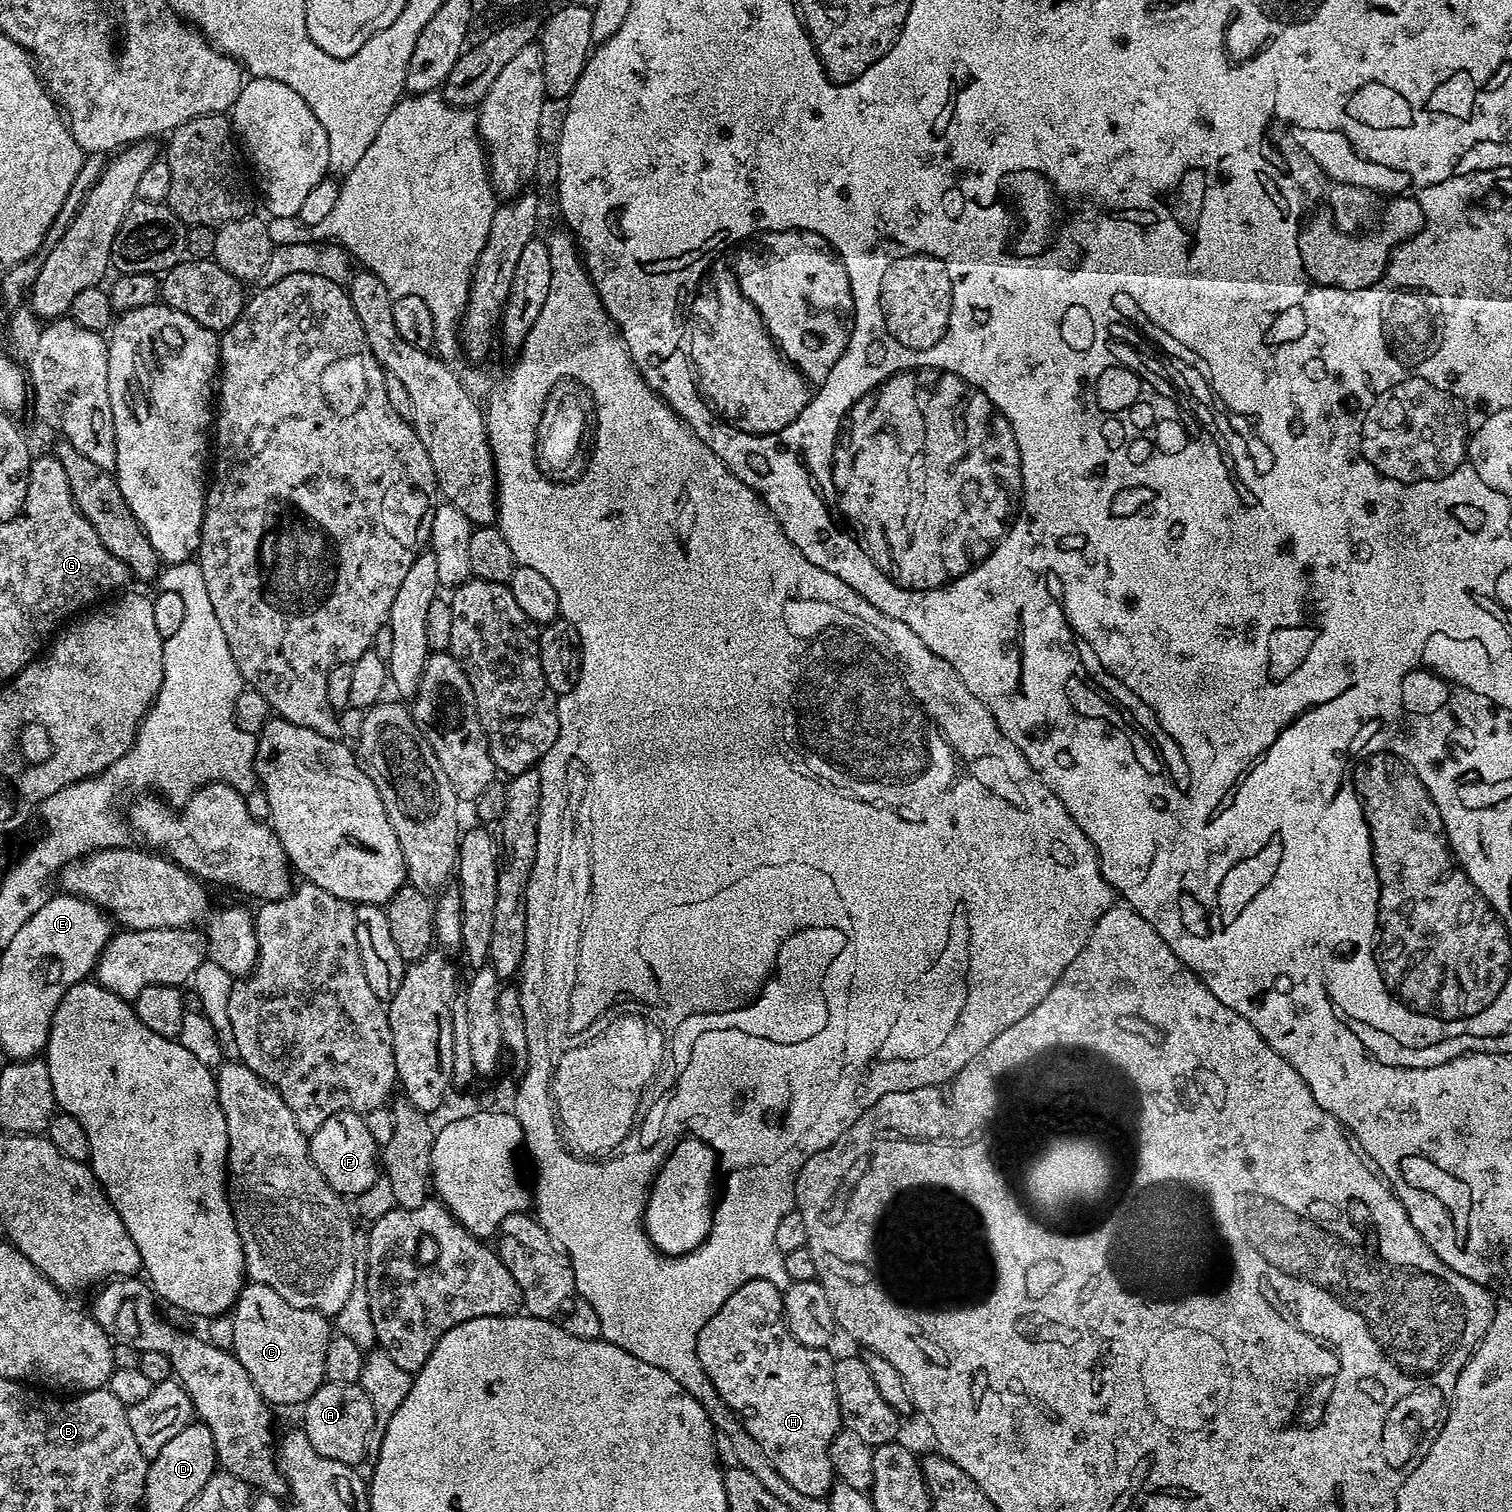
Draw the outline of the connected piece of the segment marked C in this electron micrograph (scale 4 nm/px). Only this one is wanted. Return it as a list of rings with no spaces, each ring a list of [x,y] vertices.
[[[251,1282],[240,1289],[231,1316],[230,1351],[242,1362],[246,1374],[250,1374],[254,1386],[269,1405],[303,1406],[325,1383],[326,1346],[330,1346],[334,1335],[329,1317],[290,1306],[290,1302],[270,1290],[270,1286]]]

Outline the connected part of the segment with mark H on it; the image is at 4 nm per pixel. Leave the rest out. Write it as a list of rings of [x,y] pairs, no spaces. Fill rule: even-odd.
[[[751,1280],[734,1290],[734,1294],[722,1302],[722,1310],[702,1326],[696,1339],[696,1353],[718,1394],[739,1416],[754,1442],[766,1450],[766,1458],[774,1462],[778,1474],[801,1494],[827,1497],[834,1483],[830,1444],[842,1431],[838,1390],[834,1386],[836,1360],[828,1348],[804,1346],[792,1337],[785,1324],[781,1289],[776,1288],[774,1282]]]

